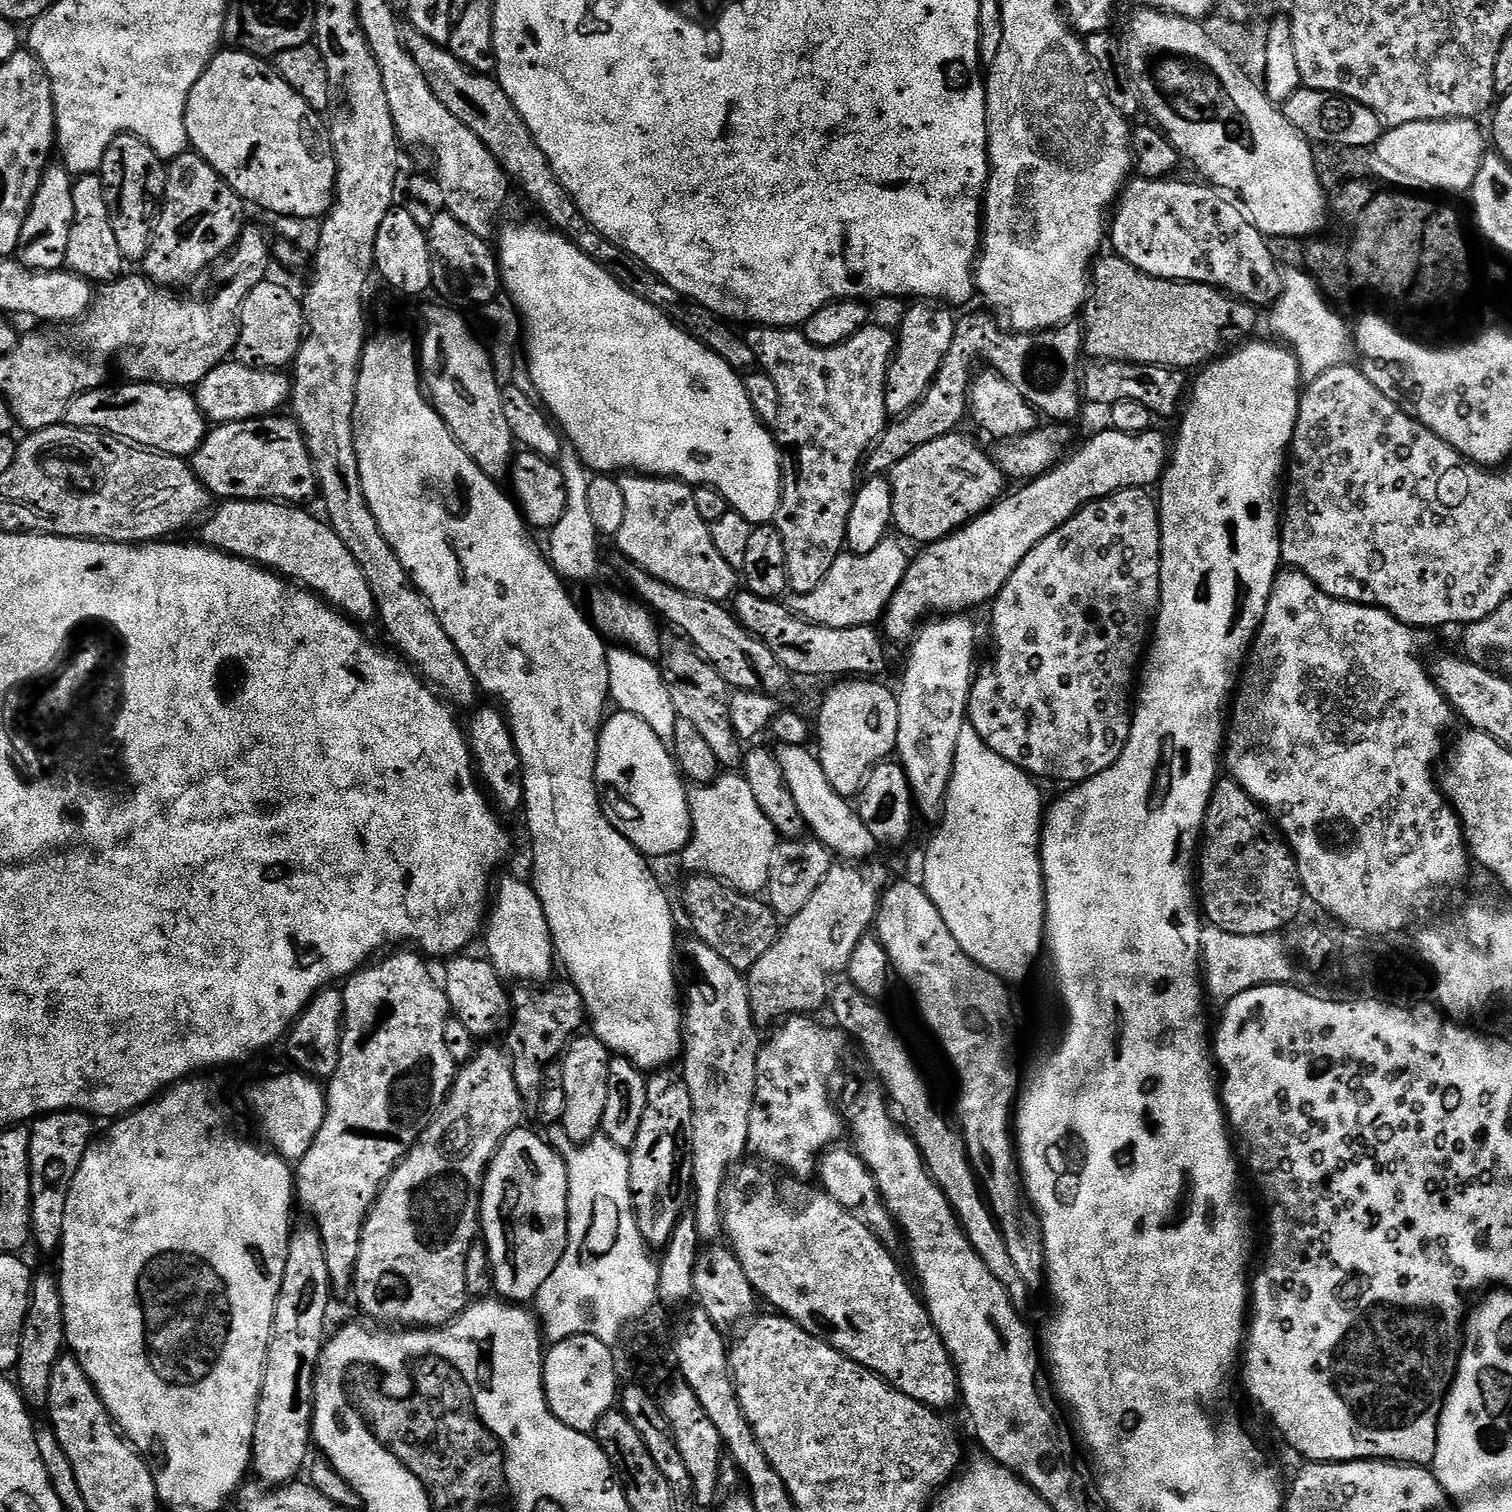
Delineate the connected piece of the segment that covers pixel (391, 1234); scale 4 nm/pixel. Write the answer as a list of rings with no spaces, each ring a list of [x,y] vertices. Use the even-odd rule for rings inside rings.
[[[484,1048],[480,1052],[480,1057],[469,1059],[467,1063],[459,1069],[456,1081],[452,1084],[452,1090],[448,1093],[444,1107],[440,1109],[438,1115],[432,1123],[424,1129],[419,1142],[414,1145],[404,1156],[404,1161],[400,1167],[395,1168],[390,1174],[390,1178],[384,1184],[381,1196],[376,1199],[375,1205],[368,1214],[368,1219],[364,1222],[364,1234],[360,1243],[360,1254],[356,1263],[356,1274],[354,1277],[357,1285],[364,1284],[360,1289],[355,1289],[356,1296],[360,1299],[360,1308],[368,1316],[373,1316],[380,1326],[400,1326],[406,1325],[409,1329],[417,1330],[424,1328],[443,1328],[445,1324],[451,1324],[457,1316],[464,1313],[464,1309],[470,1303],[470,1297],[466,1290],[466,1254],[470,1254],[470,1246],[477,1243],[480,1227],[480,1195],[484,1189],[484,1175],[488,1173],[488,1166],[492,1159],[496,1157],[496,1151],[500,1149],[500,1143],[512,1133],[515,1128],[521,1127],[520,1120],[526,1113],[524,1100],[518,1094],[518,1086],[514,1082],[514,1070],[507,1051],[499,1052],[496,1048]]]

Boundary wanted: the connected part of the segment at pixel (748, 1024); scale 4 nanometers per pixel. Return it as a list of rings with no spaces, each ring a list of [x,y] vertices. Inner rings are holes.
[[[692,938],[689,942],[688,960],[692,963],[693,980],[688,984],[688,992],[686,988],[684,1027],[687,1036],[682,1053],[682,1065],[684,1064],[682,1075],[692,1103],[694,1215],[701,1241],[716,1242],[719,1241],[716,1240],[719,1236],[721,1239],[726,1219],[722,1211],[722,1197],[725,1195],[726,1185],[733,1171],[732,1164],[739,1165],[745,1159],[744,1152],[749,1151],[750,1110],[754,1106],[756,1067],[760,1061],[762,1039],[760,1040],[760,1032],[756,1029],[758,1027],[756,1015],[752,1013],[750,1006],[749,983],[745,973],[739,968],[730,966],[730,962],[726,962],[726,958],[718,954],[718,950],[706,946],[706,942],[702,942],[699,938]]]

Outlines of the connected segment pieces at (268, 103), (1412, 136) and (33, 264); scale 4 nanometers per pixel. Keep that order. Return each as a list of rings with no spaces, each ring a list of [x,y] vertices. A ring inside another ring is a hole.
[[[221,50],[206,66],[202,78],[190,90],[190,98],[186,102],[186,134],[188,143],[196,155],[210,165],[214,171],[235,190],[240,199],[249,205],[257,204],[268,212],[277,212],[280,216],[297,216],[300,220],[312,220],[323,217],[334,203],[336,190],[336,145],[332,142],[332,133],[325,117],[309,106],[292,87],[277,74],[275,67],[267,59],[243,50]]]
[[[1427,120],[1426,122],[1406,122],[1402,126],[1397,128],[1389,127],[1385,131],[1384,135],[1381,136],[1378,143],[1376,143],[1374,149],[1374,155],[1376,155],[1376,160],[1385,168],[1388,172],[1393,172],[1396,176],[1404,176],[1404,180],[1408,184],[1421,184],[1424,188],[1441,188],[1444,192],[1464,192],[1467,193],[1472,187],[1474,178],[1481,164],[1486,158],[1486,153],[1484,153],[1484,140],[1486,144],[1486,136],[1480,133],[1479,123],[1476,120]]]
[[[52,162],[45,168],[20,235],[18,259],[23,268],[29,268],[31,272],[58,272],[65,267],[74,222],[73,183],[73,173],[63,163]]]

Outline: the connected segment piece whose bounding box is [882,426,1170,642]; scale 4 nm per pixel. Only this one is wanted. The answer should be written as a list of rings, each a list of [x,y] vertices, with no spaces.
[[[1105,428],[1105,432],[1094,433],[1073,456],[1071,453],[1043,476],[1037,476],[1036,479],[1017,487],[1020,489],[1013,496],[1005,495],[987,512],[983,512],[975,520],[969,520],[963,528],[956,529],[952,535],[944,537],[943,540],[936,540],[920,550],[909,563],[894,598],[888,603],[888,610],[882,617],[883,635],[889,641],[908,642],[916,636],[918,625],[927,621],[933,614],[964,614],[969,611],[967,608],[976,608],[979,604],[987,605],[995,601],[997,594],[1006,586],[1010,574],[1014,574],[1014,570],[1022,562],[1022,558],[1026,558],[1026,554],[1030,554],[1030,550],[1034,550],[1038,542],[1042,542],[1047,536],[1054,534],[1054,530],[1070,522],[1070,518],[1074,518],[1074,514],[1081,512],[1088,504],[1122,490],[1148,490],[1159,485],[1170,459],[1169,437],[1167,440],[1162,433],[1155,430],[1122,434],[1117,428]]]

